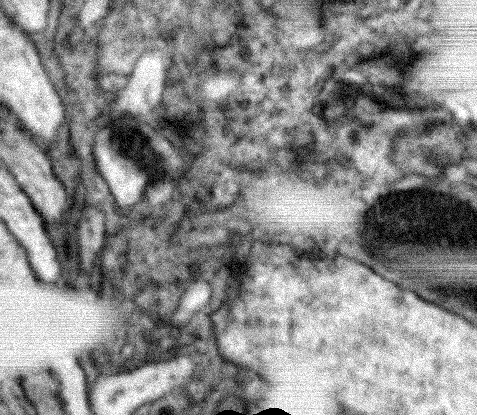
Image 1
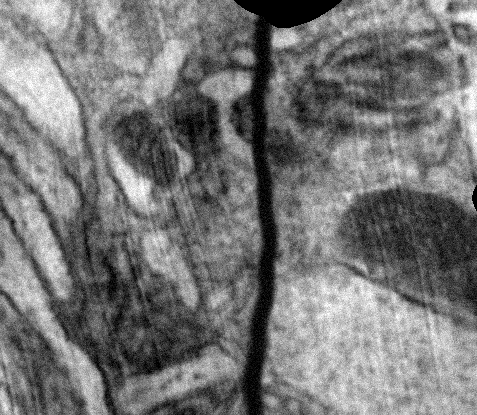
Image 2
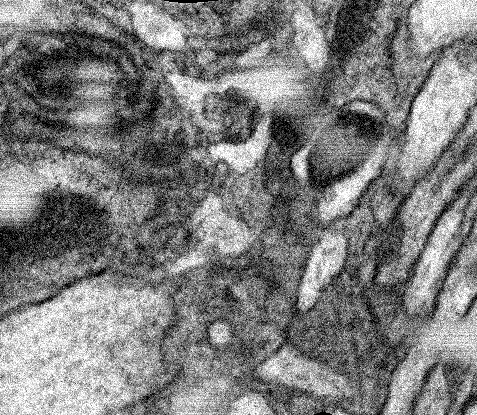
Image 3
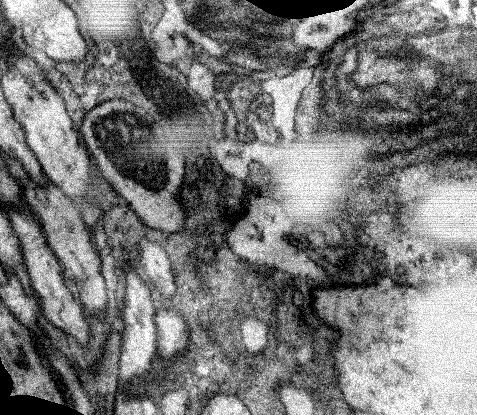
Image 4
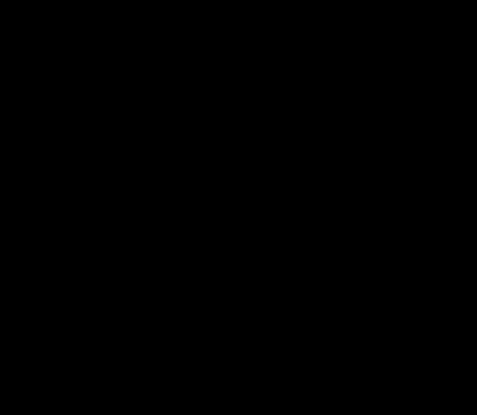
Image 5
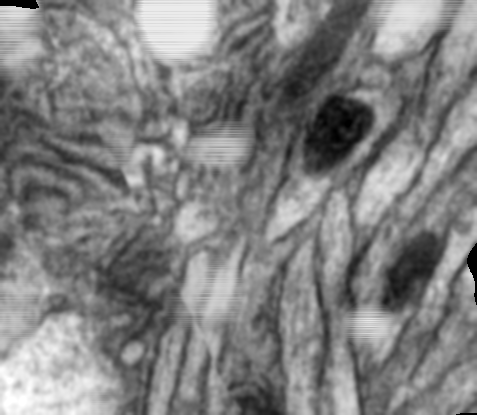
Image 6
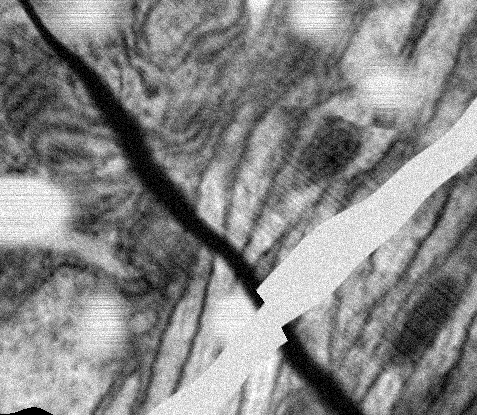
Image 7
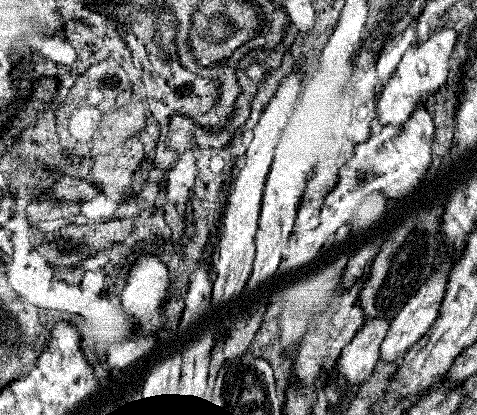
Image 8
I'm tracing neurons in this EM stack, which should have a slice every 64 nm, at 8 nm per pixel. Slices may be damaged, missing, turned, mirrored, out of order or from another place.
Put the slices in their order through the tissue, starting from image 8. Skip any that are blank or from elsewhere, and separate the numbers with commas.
8, 7, 6, 4, 3, 2, 1

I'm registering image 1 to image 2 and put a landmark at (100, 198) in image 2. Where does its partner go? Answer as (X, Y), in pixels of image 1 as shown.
(89, 198)

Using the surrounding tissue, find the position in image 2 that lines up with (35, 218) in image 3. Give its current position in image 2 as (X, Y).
(425, 219)

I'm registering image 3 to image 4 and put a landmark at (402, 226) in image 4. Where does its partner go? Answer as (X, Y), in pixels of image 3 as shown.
(74, 226)

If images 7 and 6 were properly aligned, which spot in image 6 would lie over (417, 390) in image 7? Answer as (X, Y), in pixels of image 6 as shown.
(407, 347)

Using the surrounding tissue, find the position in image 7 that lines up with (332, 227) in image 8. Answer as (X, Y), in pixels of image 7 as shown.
(299, 206)

